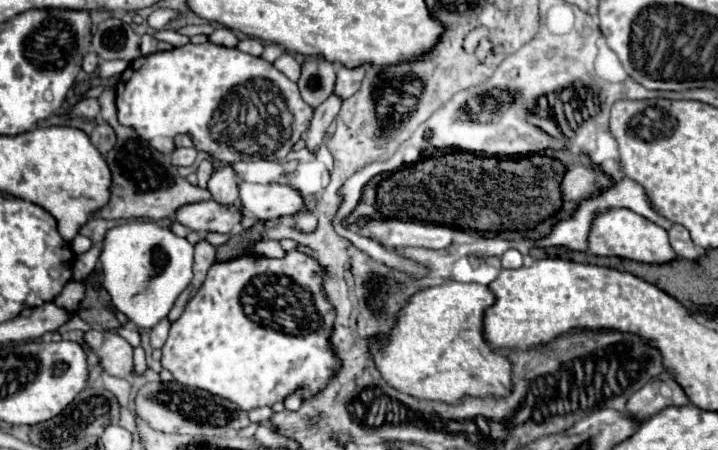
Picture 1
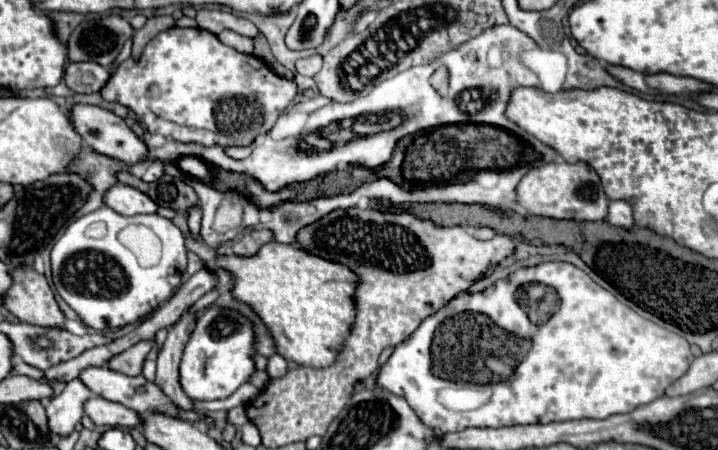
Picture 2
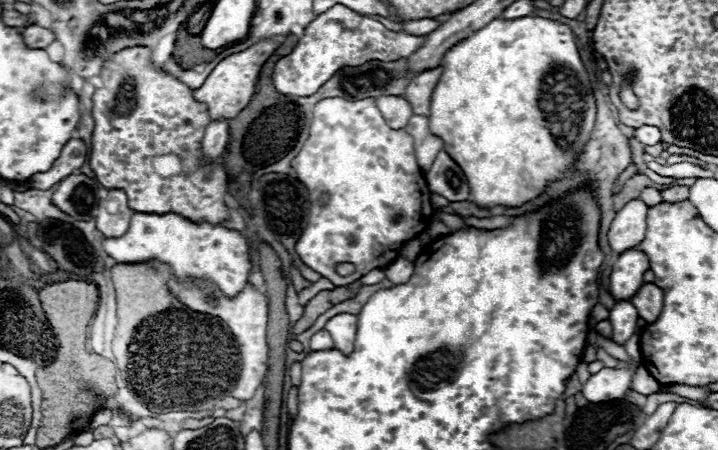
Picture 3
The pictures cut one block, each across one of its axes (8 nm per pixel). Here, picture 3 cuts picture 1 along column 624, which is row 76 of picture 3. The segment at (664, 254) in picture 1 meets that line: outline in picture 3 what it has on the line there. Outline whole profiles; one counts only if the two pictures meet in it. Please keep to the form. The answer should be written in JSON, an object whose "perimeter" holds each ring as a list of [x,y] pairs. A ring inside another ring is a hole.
{"perimeter":[[[270,38],[270,40],[260,40],[260,42],[256,42],[254,46],[242,50],[242,52],[226,56],[224,60],[218,62],[218,66],[206,78],[206,82],[198,90],[194,90],[194,100],[208,106],[208,112],[210,112],[212,120],[216,120],[216,118],[234,118],[252,100],[254,90],[256,90],[256,80],[258,80],[258,74],[262,70],[262,64],[274,54],[274,50],[278,46],[280,44]]]}

